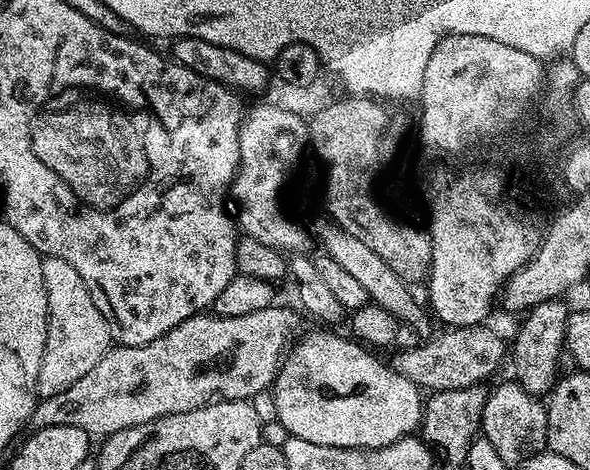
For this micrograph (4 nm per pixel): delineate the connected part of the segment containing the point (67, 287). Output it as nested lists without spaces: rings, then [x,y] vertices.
[[[48,257],[42,259],[42,271],[48,296],[48,336],[44,344],[44,360],[40,360],[40,376],[36,380],[36,394],[39,399],[56,396],[56,392],[64,392],[68,384],[76,384],[80,376],[85,376],[91,368],[96,368],[98,361],[112,345],[108,324],[104,316],[100,316],[100,308],[92,304],[92,296],[88,296],[88,288],[84,280],[80,280],[80,272],[76,272],[76,268],[68,264],[68,260]]]

